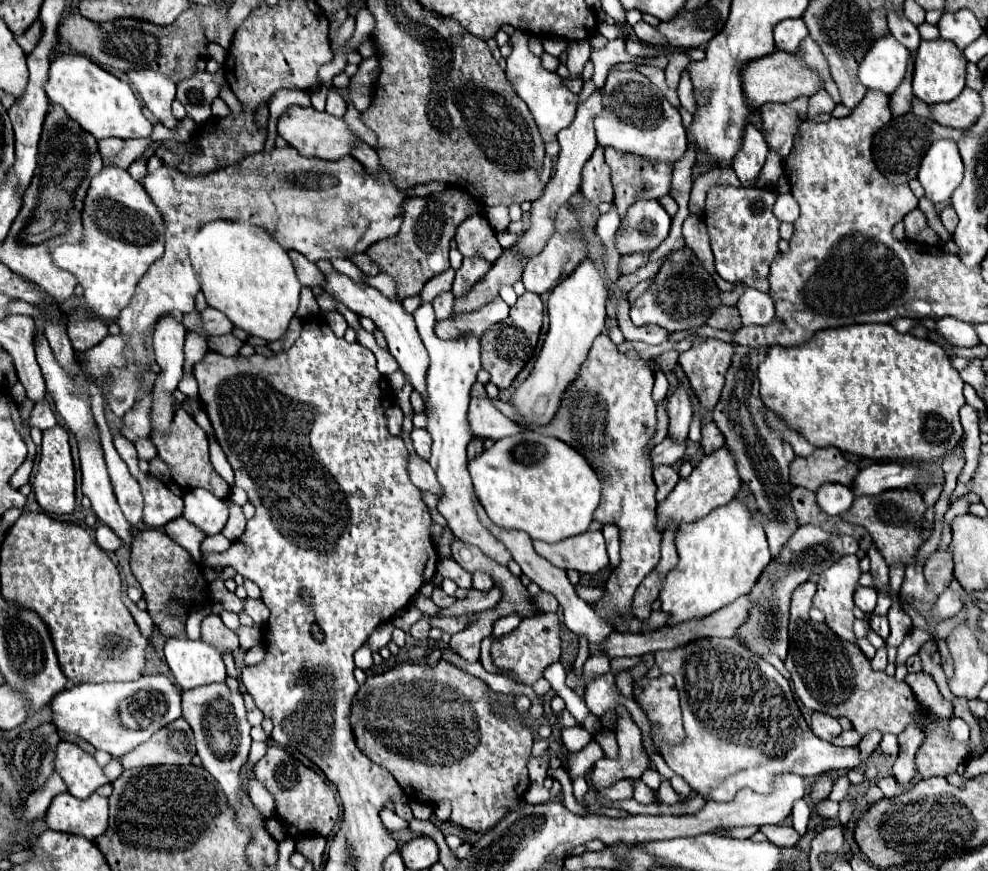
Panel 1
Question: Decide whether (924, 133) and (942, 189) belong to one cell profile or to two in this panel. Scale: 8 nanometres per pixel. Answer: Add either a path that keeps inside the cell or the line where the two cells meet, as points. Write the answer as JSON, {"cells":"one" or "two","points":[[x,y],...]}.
{"cells":"two","points":[[917,179],[917,174],[923,156],[928,152],[928,149],[933,145],[933,142],[945,138],[952,138]]}

